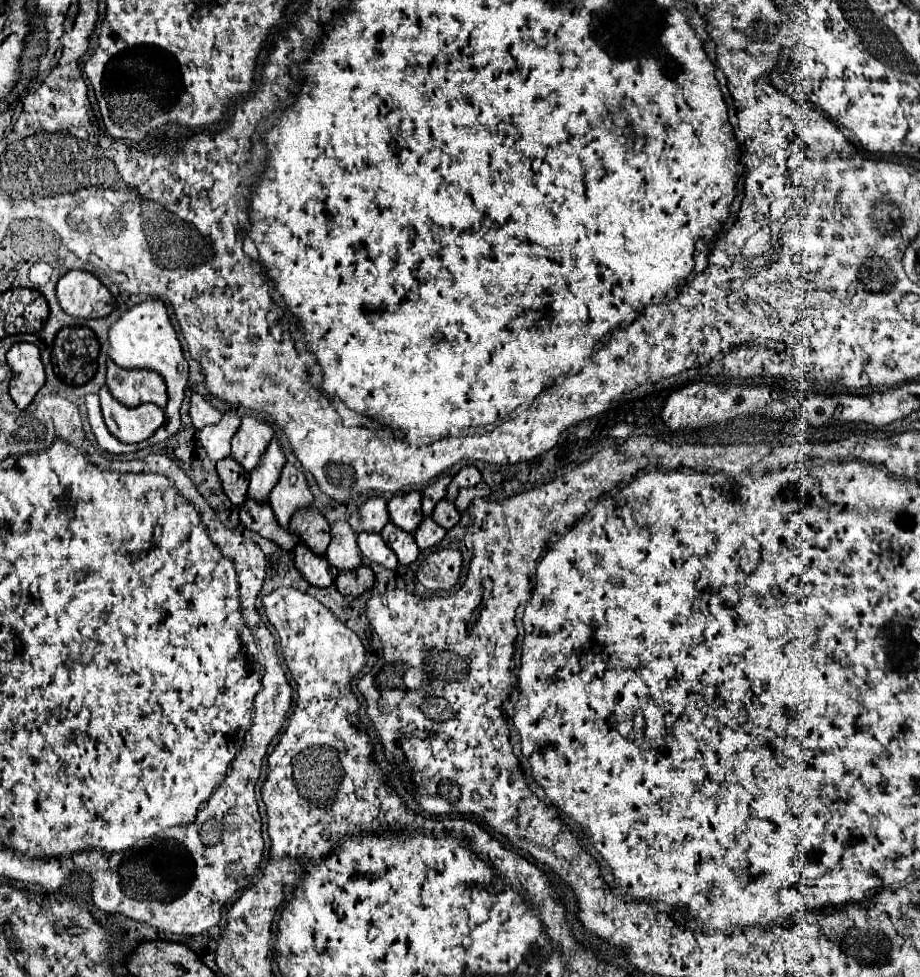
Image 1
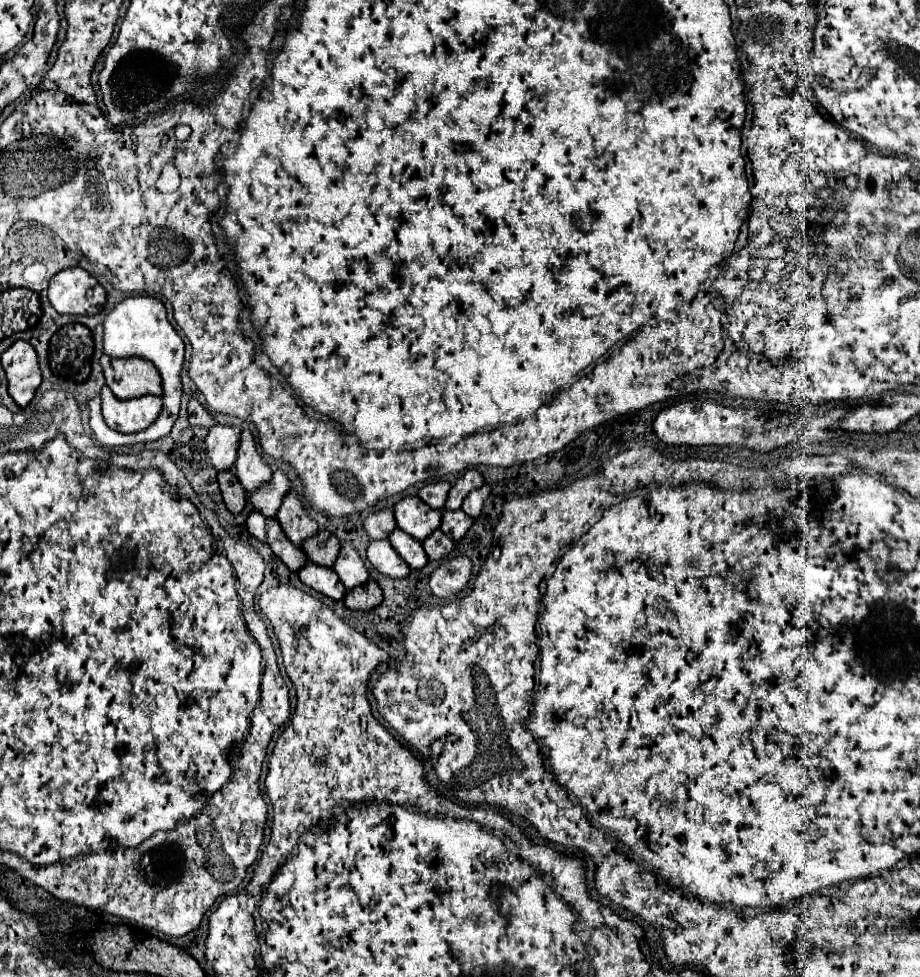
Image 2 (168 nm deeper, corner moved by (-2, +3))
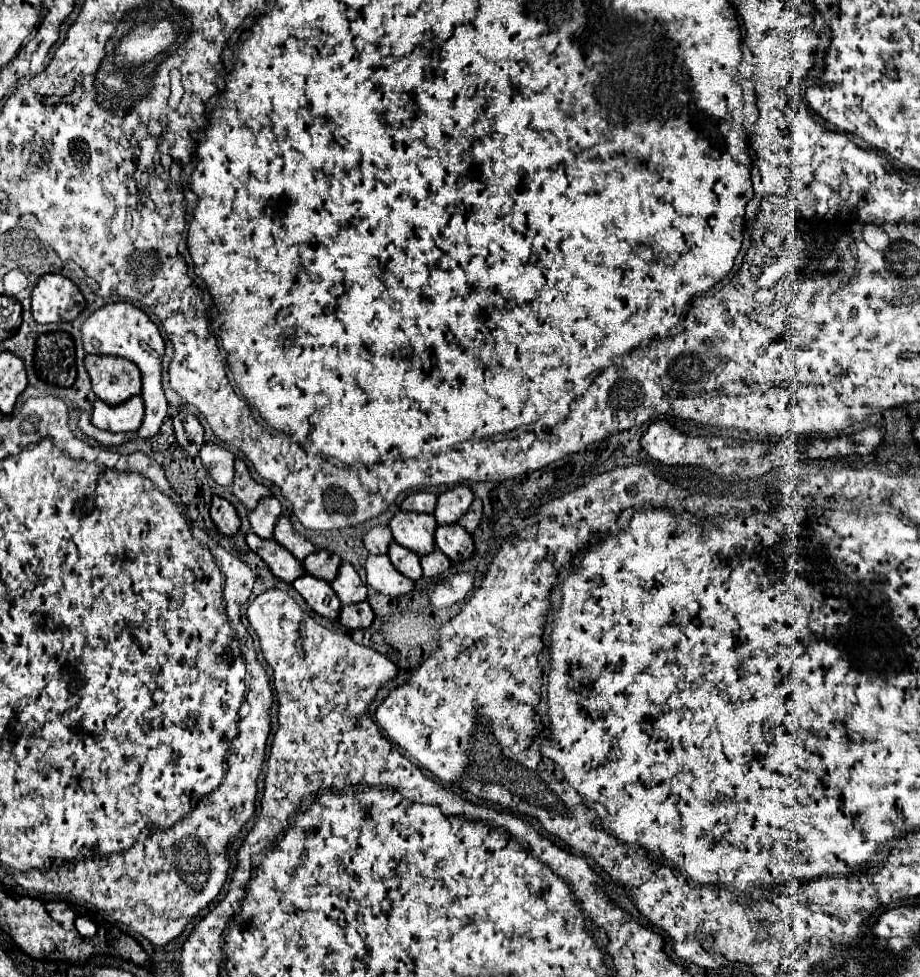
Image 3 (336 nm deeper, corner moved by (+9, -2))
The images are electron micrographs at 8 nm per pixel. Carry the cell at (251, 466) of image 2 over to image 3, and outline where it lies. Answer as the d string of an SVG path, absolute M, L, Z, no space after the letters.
M235 459L233 493L235 493L235 497L237 497L247 509L253 509L261 497L271 495L271 491L269 491L265 485L257 483L257 481L251 477L251 473L249 473L247 465L243 463L243 459Z

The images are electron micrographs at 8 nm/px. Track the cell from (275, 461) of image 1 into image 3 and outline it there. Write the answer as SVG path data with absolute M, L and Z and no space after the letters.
M263 497L257 503L257 509L249 511L249 523L253 533L257 533L263 539L273 537L273 525L277 523L277 517L281 515L281 505L275 497Z

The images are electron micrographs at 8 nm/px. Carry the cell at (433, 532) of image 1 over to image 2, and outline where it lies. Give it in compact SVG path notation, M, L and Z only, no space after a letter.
M436 530L432 536L428 536L428 538L422 542L422 546L424 546L424 550L426 550L426 554L428 554L430 560L440 562L442 558L446 558L446 556L452 552L454 542L452 542L448 536L444 536L440 530Z

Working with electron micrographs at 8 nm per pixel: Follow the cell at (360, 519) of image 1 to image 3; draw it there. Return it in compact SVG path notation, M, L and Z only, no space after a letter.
M377 525L373 529L369 529L365 535L363 535L363 543L367 547L367 551L371 555L381 555L381 553L387 553L387 547L391 543L391 529L387 525Z

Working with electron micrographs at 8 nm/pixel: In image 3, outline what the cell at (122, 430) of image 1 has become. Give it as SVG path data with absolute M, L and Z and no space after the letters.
M131 397L119 405L107 405L101 399L95 399L91 423L97 429L111 431L111 433L131 433L141 427L143 421L143 399Z

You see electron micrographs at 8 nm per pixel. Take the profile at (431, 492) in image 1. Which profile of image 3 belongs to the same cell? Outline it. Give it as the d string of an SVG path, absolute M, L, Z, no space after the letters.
M417 491L405 497L401 503L401 511L417 511L417 513L433 513L437 497L427 491Z

